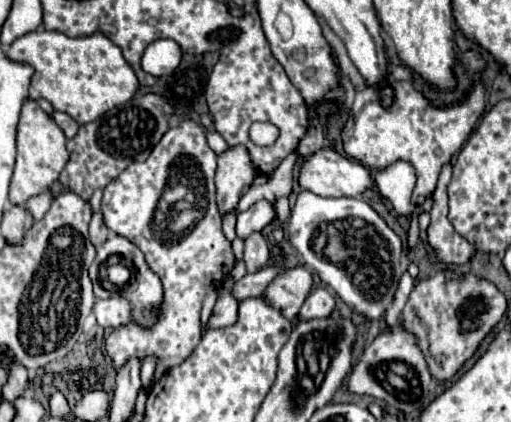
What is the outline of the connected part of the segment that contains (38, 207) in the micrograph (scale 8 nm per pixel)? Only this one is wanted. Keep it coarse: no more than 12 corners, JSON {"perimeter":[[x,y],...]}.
{"perimeter":[[49,190],[25,202],[35,220],[41,220],[51,206]]}

